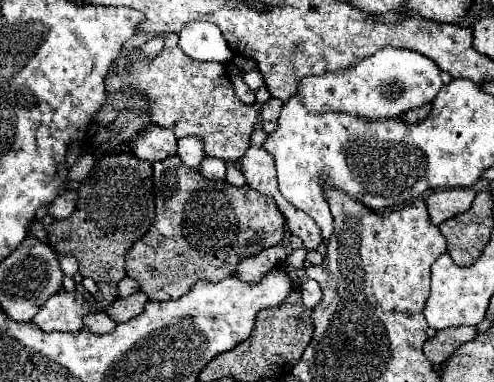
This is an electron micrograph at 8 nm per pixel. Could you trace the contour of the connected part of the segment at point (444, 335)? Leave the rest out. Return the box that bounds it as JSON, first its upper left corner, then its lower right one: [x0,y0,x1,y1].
[424,327,476,365]

